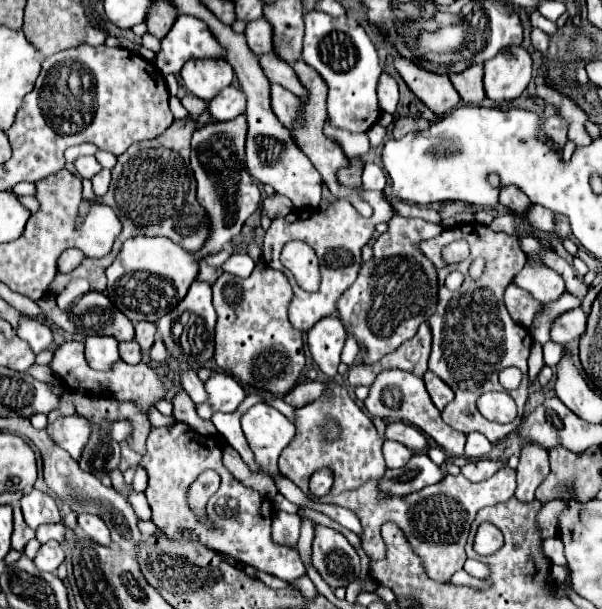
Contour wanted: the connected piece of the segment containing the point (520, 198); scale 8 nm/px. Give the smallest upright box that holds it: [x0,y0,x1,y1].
[500,185,530,213]

